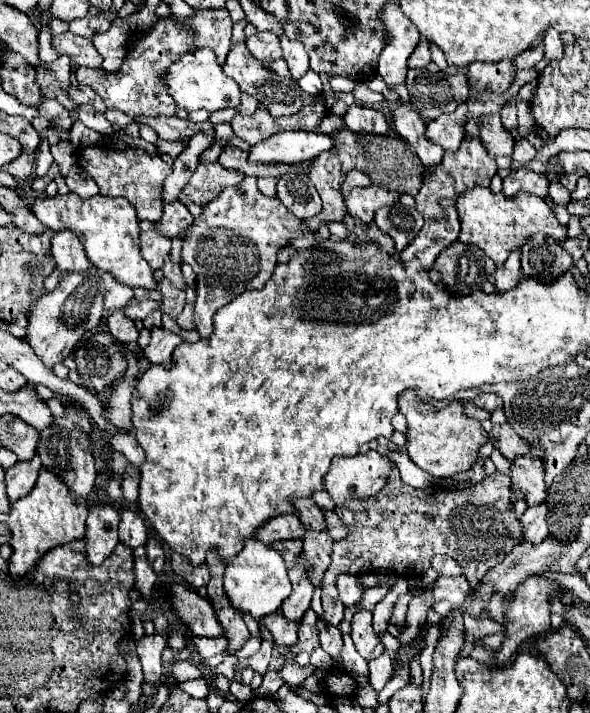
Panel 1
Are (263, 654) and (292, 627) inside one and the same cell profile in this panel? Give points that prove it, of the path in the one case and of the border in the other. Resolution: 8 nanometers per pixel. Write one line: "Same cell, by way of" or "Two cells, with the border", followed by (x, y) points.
Two cells, with the border (262, 619), (263, 625), (270, 631), (270, 634), (272, 635), (272, 640), (275, 646)

